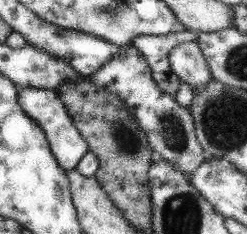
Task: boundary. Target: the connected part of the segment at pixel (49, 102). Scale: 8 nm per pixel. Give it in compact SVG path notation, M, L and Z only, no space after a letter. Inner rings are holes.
M19 88L19 104L43 130L49 142L51 152L57 159L58 165L65 170L73 170L81 162L85 153L89 151L87 142L81 137L69 116L65 105L59 99L55 90L41 88Z

